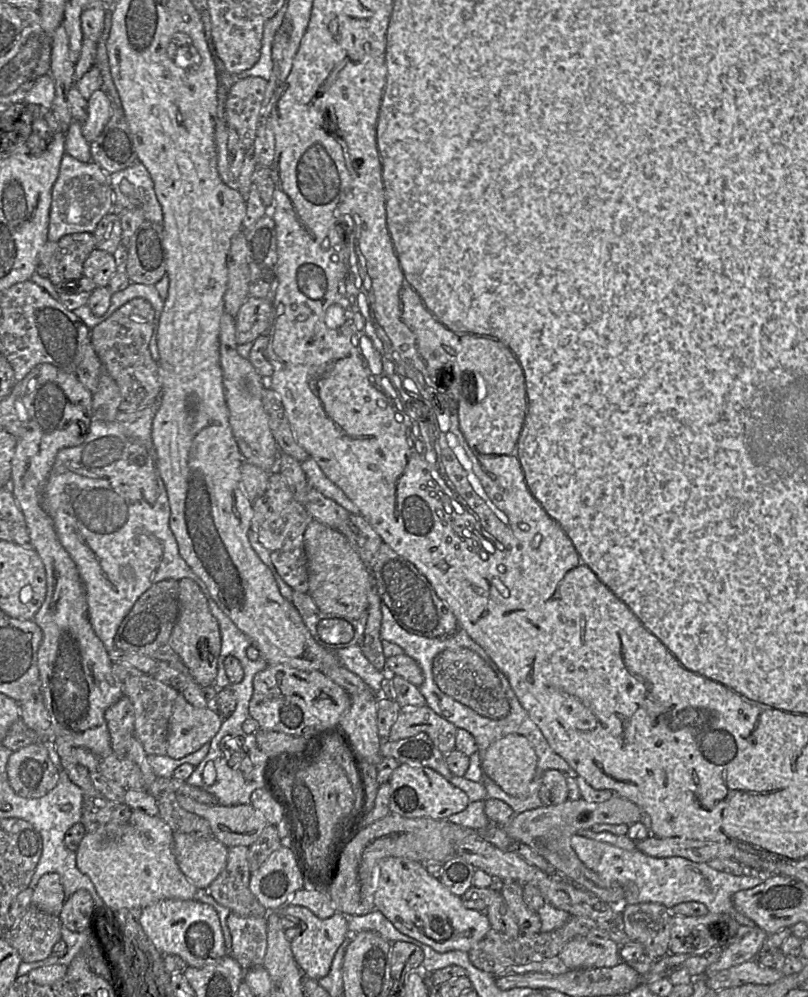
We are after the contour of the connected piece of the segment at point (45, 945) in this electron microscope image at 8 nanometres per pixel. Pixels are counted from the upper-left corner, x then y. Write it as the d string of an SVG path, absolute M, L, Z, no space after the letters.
M31 907L1 937L19 952L22 962L37 962L51 955L62 926L58 916Z

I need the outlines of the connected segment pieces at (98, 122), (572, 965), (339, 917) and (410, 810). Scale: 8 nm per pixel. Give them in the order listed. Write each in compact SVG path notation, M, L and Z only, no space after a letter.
M102 90L94 92L88 99L87 118L82 122L82 133L90 143L97 138L112 115L109 97Z
M581 936L569 941L558 956L569 969L613 967L622 961L619 949L612 939Z
M288 903L279 909L279 916L295 920L296 926L302 929L301 934L290 941L293 958L300 970L304 975L316 981L325 977L331 969L337 950L348 936L349 930L346 916L336 912L329 918L321 919L304 906Z
M400 764L387 782L390 788L390 814L408 818L441 820L463 811L470 803L464 791L455 787L438 772L427 767Z

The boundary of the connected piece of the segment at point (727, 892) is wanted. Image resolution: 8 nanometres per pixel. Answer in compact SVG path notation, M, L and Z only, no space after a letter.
M579 834L571 837L570 844L585 866L603 879L616 882L623 888L626 904L652 902L672 909L678 903L696 901L705 904L710 913L728 914L741 925L755 926L751 919L735 909L732 898L738 891L762 883L768 878L766 876L757 875L747 870L741 876L732 875L718 871L710 867L708 863L697 863L683 857L651 857L638 849L627 851Z

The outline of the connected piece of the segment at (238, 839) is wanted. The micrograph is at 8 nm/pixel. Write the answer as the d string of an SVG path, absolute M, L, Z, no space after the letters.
M177 795L179 805L188 812L206 819L213 837L226 847L249 847L269 824L264 815L252 805L210 805L188 796Z

